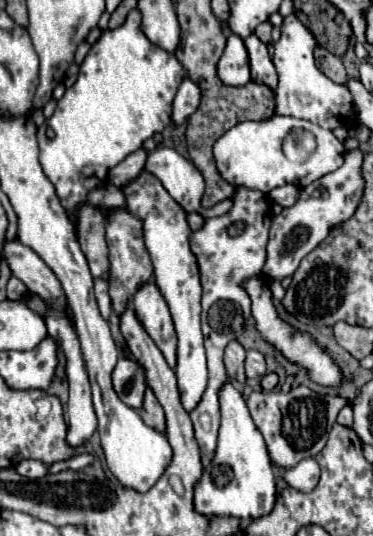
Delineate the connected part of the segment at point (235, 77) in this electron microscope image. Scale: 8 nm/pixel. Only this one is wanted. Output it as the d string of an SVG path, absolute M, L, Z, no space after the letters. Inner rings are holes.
M236 34L228 36L224 54L218 62L218 76L226 86L244 86L250 82L250 64L244 40Z

